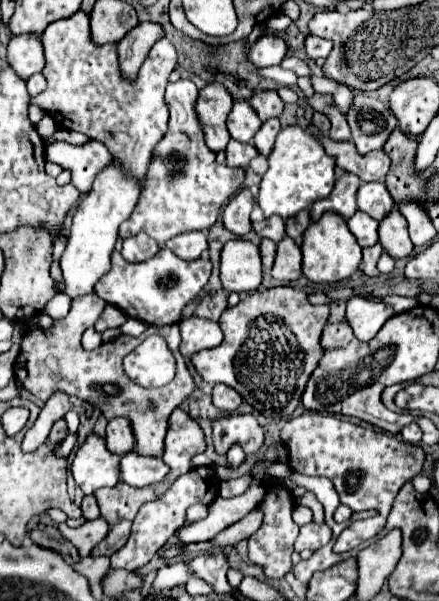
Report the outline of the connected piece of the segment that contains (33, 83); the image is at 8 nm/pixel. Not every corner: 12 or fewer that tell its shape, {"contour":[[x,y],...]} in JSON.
{"contour":[[42,74],[26,80],[28,94],[36,96],[46,90],[46,78]]}

